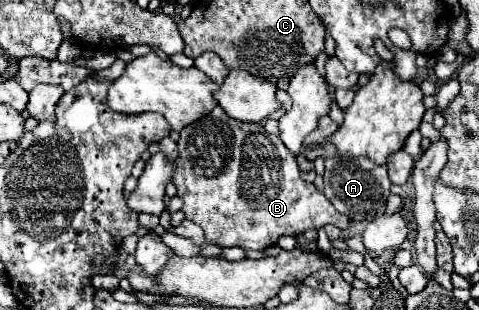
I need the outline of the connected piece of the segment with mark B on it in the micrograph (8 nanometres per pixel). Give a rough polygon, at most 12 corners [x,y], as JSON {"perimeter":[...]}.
{"perimeter":[[262,123],[180,131],[182,211],[220,247],[350,223]]}

